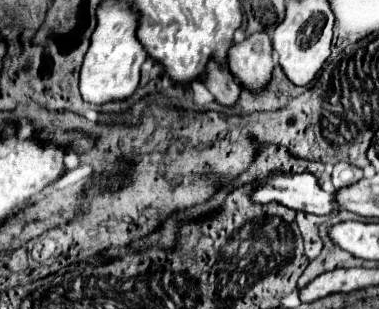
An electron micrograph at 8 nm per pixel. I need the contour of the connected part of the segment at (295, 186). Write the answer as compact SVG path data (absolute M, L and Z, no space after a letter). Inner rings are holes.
M272 170L264 180L258 180L252 188L250 200L256 204L278 202L286 208L308 214L330 214L336 206L332 186L326 190L308 172L292 174L282 170Z

